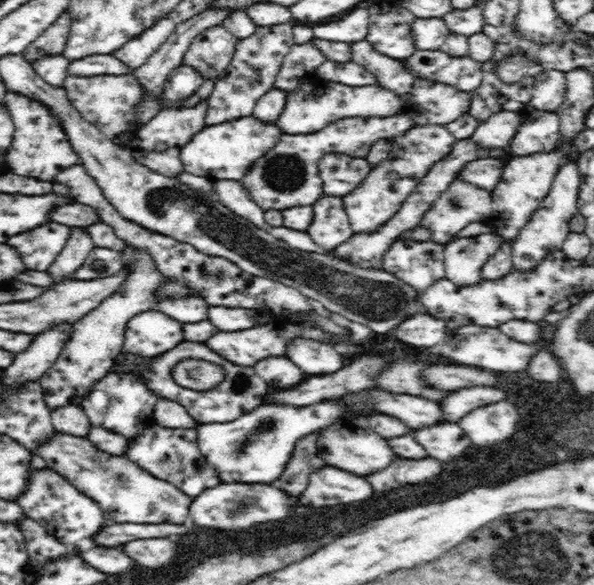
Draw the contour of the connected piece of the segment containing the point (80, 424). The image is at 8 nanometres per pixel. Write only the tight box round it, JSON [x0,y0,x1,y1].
[51,405,92,437]

